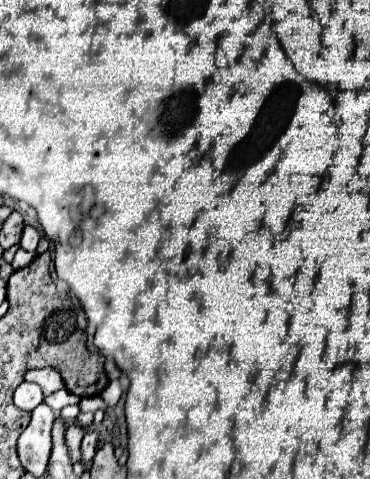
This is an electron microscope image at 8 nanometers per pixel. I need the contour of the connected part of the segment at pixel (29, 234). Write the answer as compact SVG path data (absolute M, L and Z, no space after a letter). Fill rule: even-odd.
M25 224L25 228L23 228L23 234L21 234L21 248L29 250L29 252L35 252L39 238L41 238L41 236L39 236L39 232L37 232L33 226Z

